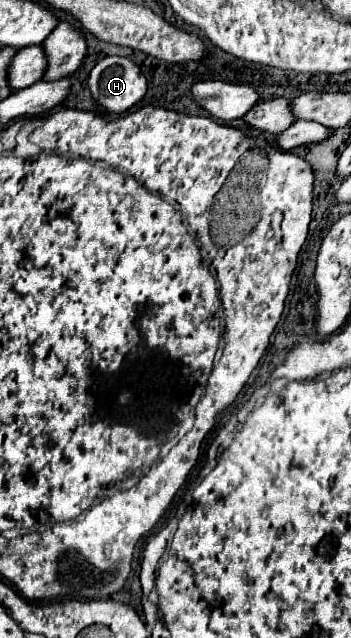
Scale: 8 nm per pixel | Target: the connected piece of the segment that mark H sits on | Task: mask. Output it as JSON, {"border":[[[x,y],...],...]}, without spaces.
{"border":[[[107,56],[97,62],[87,84],[95,102],[109,114],[127,112],[147,92],[147,80],[141,70],[121,56]]]}

